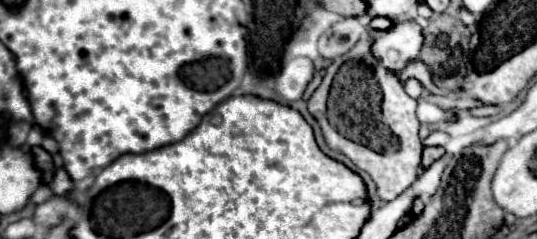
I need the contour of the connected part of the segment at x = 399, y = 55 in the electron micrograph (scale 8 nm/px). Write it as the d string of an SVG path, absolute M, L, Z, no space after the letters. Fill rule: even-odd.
M395 23L389 31L383 31L373 43L373 55L385 69L401 71L409 61L417 59L423 43L423 35L417 25Z

